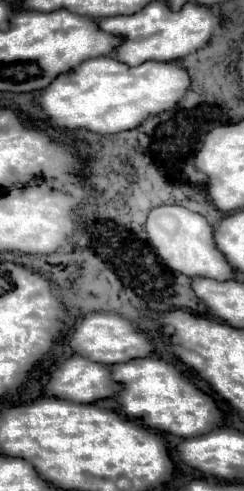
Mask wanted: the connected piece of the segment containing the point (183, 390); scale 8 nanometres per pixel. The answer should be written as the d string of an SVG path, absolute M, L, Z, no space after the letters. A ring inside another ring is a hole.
M137 358L121 366L111 366L111 370L113 378L125 384L125 390L117 394L117 402L129 418L139 418L141 424L157 432L175 434L181 438L191 438L221 428L223 412L217 408L217 402L189 382L175 364L163 358Z

